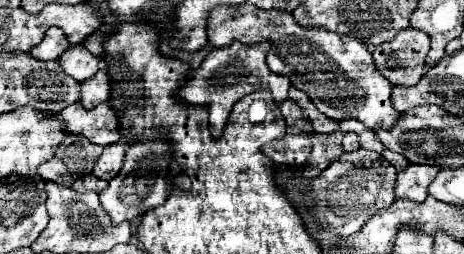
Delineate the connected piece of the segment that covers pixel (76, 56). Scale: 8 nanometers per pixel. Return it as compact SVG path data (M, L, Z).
M71 45L59 59L63 71L75 81L85 81L99 71L99 59L91 55L83 45Z

